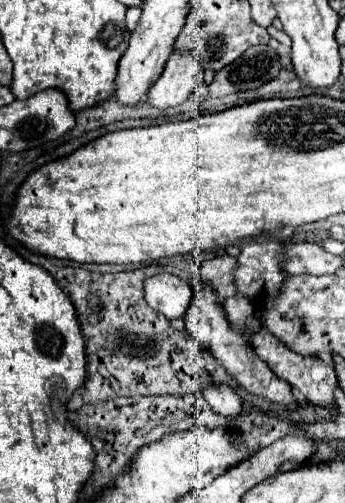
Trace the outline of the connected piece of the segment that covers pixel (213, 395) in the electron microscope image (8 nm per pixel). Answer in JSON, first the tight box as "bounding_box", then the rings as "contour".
{"bounding_box":[203,384,241,416],"contour":[[[209,384],[203,394],[209,406],[223,416],[237,416],[241,412],[241,398],[229,384]]]}

